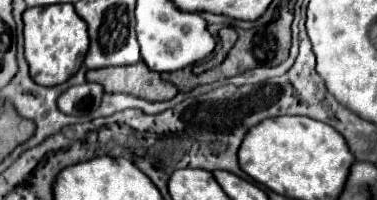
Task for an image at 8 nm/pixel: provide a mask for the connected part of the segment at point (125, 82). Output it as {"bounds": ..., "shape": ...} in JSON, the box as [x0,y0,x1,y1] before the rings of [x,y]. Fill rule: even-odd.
{"bounds":[87,61,177,101],"shape":[[[143,61],[123,67],[103,67],[87,71],[87,81],[101,83],[107,93],[129,93],[147,101],[167,101],[177,95],[177,87],[161,79]]]}

